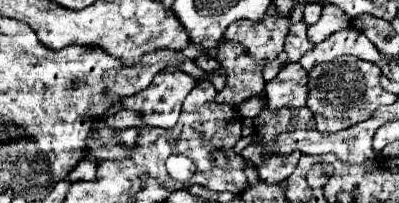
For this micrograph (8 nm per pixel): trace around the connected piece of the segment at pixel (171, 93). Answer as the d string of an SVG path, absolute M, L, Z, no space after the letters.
M165 71L163 75L155 75L153 83L139 95L123 99L121 107L139 111L143 121L151 127L171 129L177 123L185 97L195 85L197 81L183 71Z

